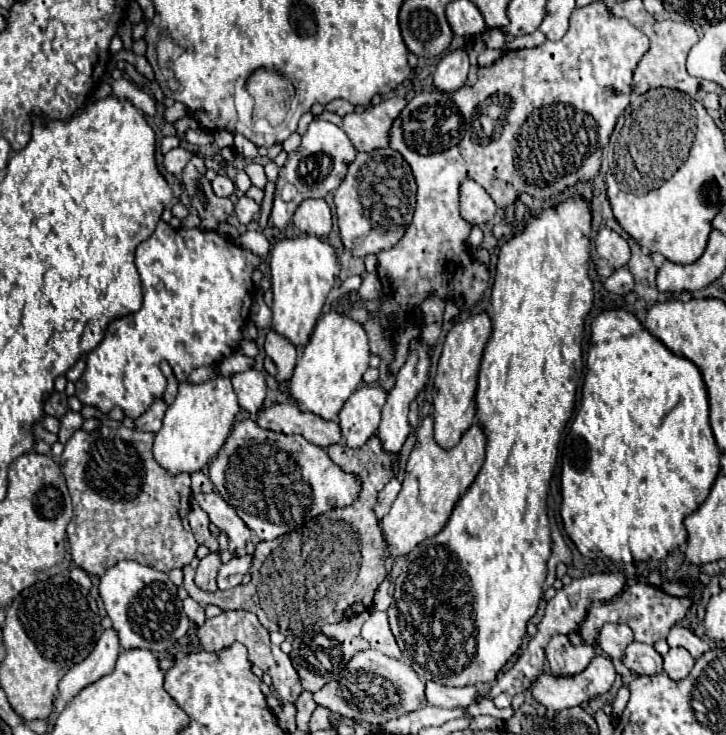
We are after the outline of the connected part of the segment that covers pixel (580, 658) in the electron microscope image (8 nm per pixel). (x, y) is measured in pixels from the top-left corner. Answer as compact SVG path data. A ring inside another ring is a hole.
M554 635L546 645L546 659L552 673L556 675L576 675L594 657L592 645L572 645L568 635Z

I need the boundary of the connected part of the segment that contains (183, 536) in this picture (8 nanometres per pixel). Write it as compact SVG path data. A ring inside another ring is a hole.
M104 425L92 433L78 429L64 445L62 473L66 475L70 497L74 503L74 517L66 529L70 555L72 561L88 575L102 577L106 569L122 559L132 559L142 565L150 565L162 573L170 573L176 567L188 565L196 555L198 543L186 521L192 499L190 475L170 475L166 469L162 469L152 457L152 441L154 433L126 427L110 429Z

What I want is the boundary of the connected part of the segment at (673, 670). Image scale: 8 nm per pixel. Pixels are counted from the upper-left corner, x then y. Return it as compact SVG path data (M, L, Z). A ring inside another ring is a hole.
M674 647L664 655L664 673L678 681L684 679L694 667L694 657L684 647Z

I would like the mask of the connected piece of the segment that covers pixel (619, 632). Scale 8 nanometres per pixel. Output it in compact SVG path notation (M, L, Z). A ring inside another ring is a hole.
M606 623L598 635L598 645L612 659L620 659L624 655L626 645L632 641L632 629L626 623Z

